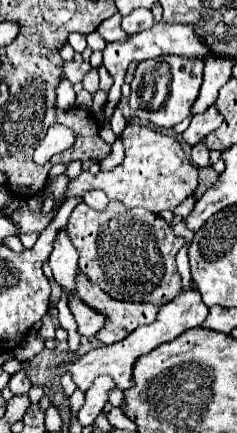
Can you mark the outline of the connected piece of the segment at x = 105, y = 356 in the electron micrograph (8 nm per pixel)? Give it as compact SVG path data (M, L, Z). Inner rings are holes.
M192 290L192 292L182 292L178 294L172 302L160 306L158 310L158 318L144 326L144 328L136 328L136 332L132 332L128 338L124 338L122 342L116 342L116 344L110 344L110 346L102 346L102 348L96 348L88 354L84 354L80 360L72 362L72 364L64 364L66 372L70 372L74 376L74 382L80 390L88 390L92 386L92 382L102 376L102 374L110 374L114 380L116 380L116 386L126 392L134 386L134 380L132 380L132 368L136 364L136 360L148 352L152 352L156 346L164 344L164 342L170 342L174 338L178 338L182 332L190 330L190 328L196 328L202 324L204 316L208 314L208 306L200 300L200 292Z

